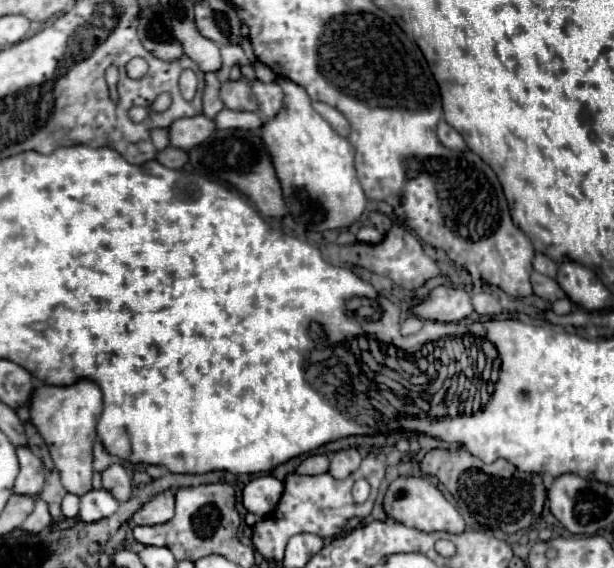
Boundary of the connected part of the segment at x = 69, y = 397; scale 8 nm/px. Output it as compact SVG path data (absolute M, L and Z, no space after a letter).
M77 382L73 386L41 386L31 406L31 424L45 438L53 464L61 474L67 492L83 496L91 490L93 476L93 442L97 438L95 424L101 416L101 390L93 382Z

